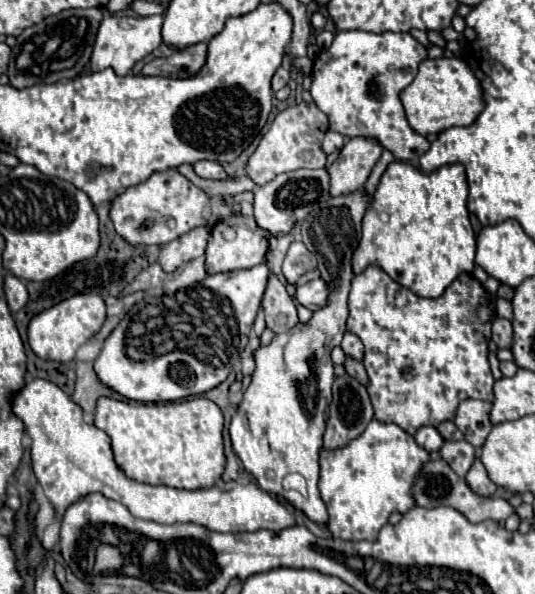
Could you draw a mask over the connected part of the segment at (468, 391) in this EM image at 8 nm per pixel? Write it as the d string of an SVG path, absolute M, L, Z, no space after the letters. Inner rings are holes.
M373 265L355 275L349 291L347 331L357 335L365 345L363 365L369 375L367 391L375 409L375 419L381 423L397 423L403 431L415 435L415 431L423 425L437 427L441 421L451 421L455 417L457 405L465 397L491 401L495 383L487 361L491 319L493 311L489 305L489 293L469 273L461 273L437 299L415 295Z

